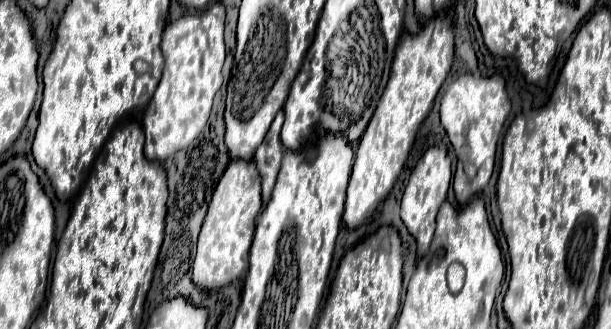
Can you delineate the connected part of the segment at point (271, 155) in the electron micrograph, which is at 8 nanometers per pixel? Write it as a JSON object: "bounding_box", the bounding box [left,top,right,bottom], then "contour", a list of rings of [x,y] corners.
{"bounding_box":[254,111,284,203],"contour":[[[282,111],[276,115],[276,119],[270,125],[270,131],[266,133],[262,145],[256,149],[254,161],[258,165],[260,177],[262,177],[262,201],[268,203],[272,195],[272,187],[276,183],[278,171],[280,171],[280,159],[284,153],[284,145],[280,143],[280,127],[282,127]]]}

